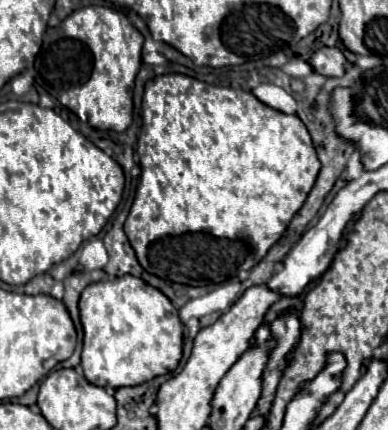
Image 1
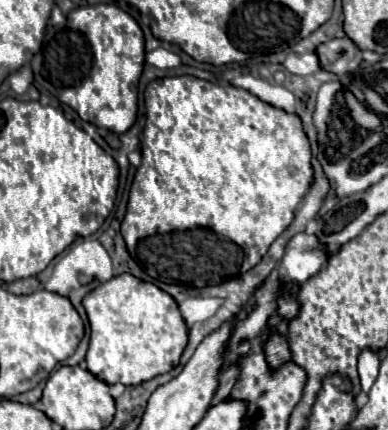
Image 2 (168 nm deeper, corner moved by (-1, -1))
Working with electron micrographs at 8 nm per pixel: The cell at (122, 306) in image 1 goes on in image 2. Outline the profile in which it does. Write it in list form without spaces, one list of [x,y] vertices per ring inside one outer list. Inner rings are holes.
[[[119,274],[109,282],[97,286],[93,292],[89,292],[83,298],[83,306],[91,326],[91,340],[85,362],[87,362],[87,370],[97,378],[105,380],[107,384],[121,382],[125,386],[135,386],[159,374],[165,374],[179,364],[181,352],[187,346],[187,326],[185,320],[181,318],[177,302],[155,284],[143,282],[133,274]]]

